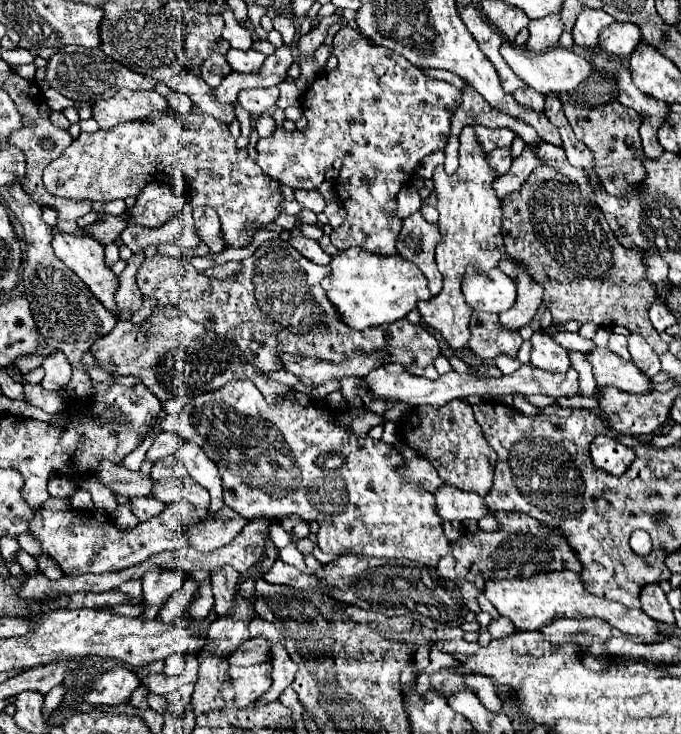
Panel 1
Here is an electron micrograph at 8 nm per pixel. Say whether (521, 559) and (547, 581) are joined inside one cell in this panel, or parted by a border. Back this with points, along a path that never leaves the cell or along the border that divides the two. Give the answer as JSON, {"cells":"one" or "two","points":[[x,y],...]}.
{"cells":"two","points":[[482,593],[485,584],[489,580],[532,576],[541,572],[556,572],[566,569],[578,573]]}

